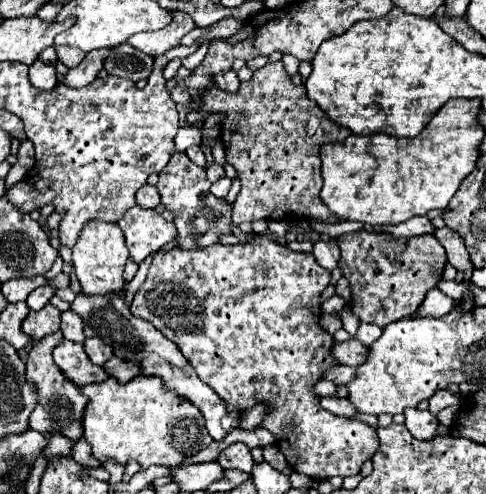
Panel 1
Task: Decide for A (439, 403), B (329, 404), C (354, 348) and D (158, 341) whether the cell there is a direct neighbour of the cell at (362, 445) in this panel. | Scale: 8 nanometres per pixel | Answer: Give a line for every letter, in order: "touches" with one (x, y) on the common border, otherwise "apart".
A: apart
B: touches (332, 412)
C: touches (330, 356)
D: touches (185, 358)

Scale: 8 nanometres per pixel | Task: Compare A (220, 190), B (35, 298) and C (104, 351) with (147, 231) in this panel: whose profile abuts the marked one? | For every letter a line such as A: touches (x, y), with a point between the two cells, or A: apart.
A: apart
B: apart
C: apart

